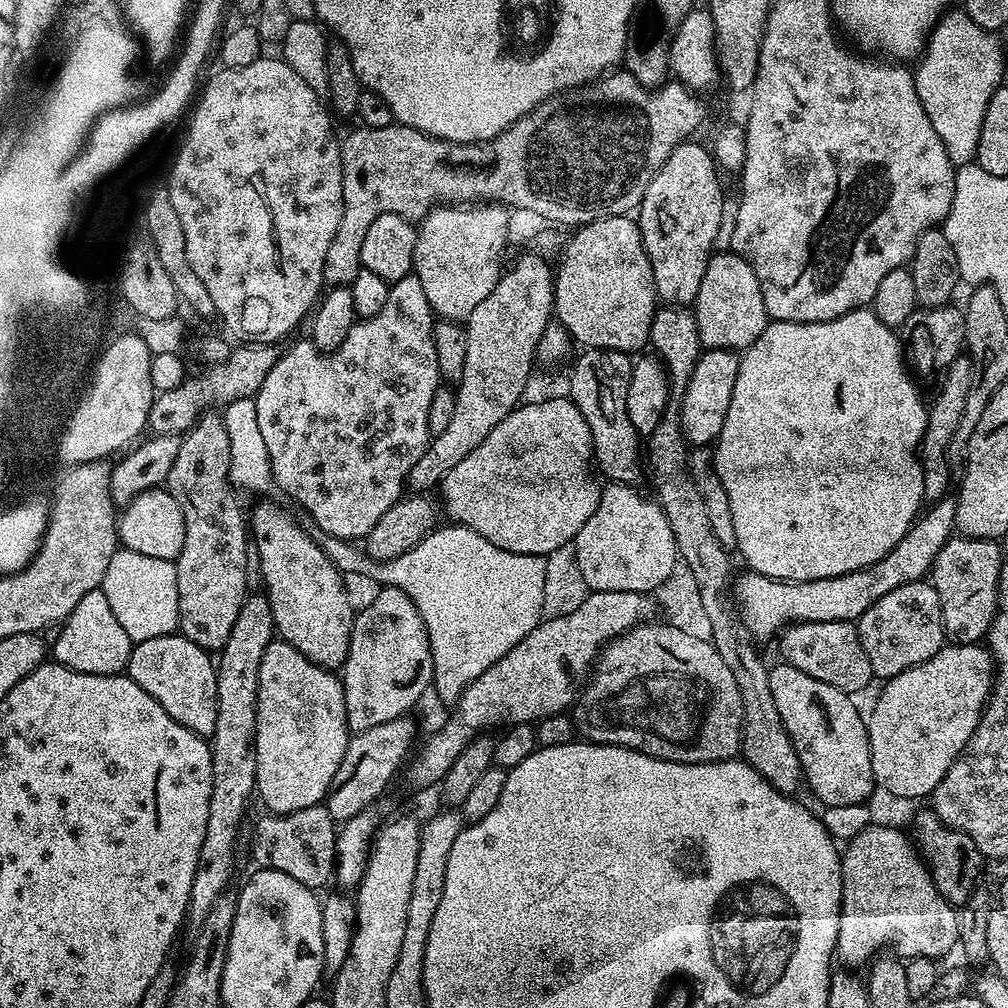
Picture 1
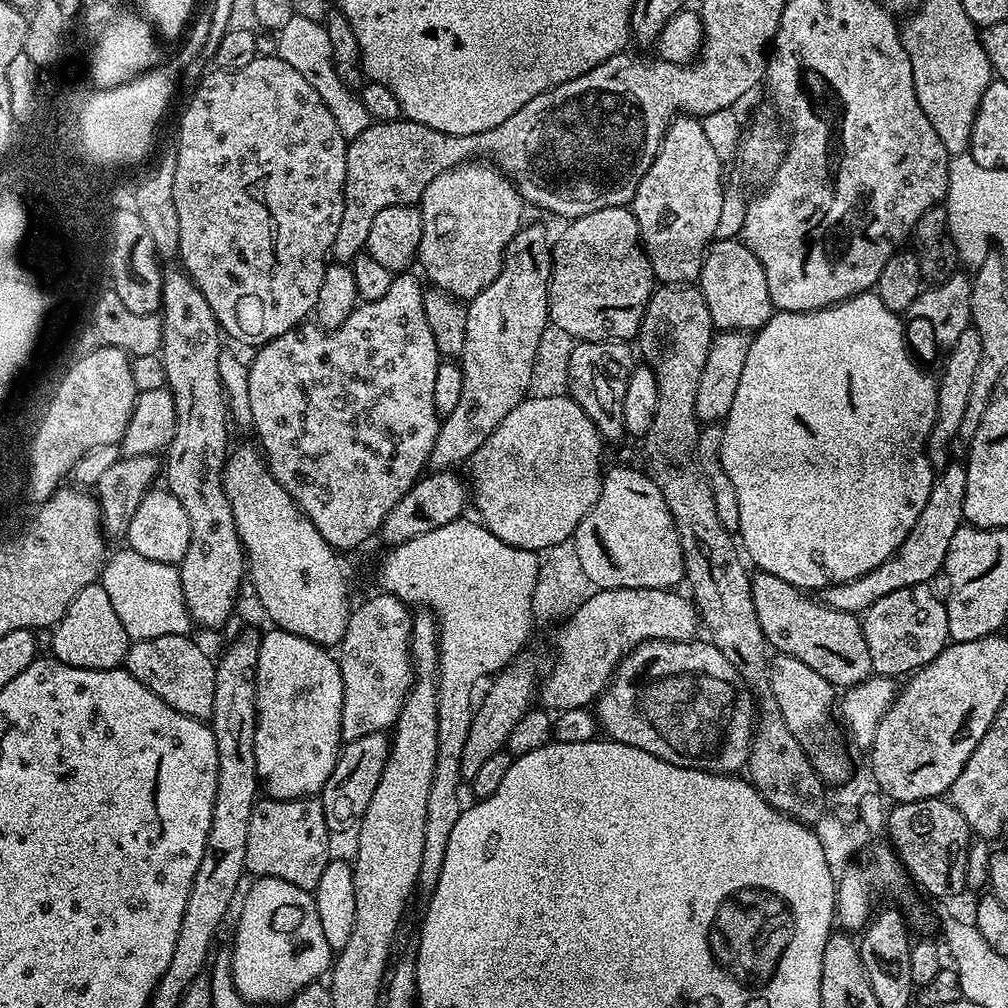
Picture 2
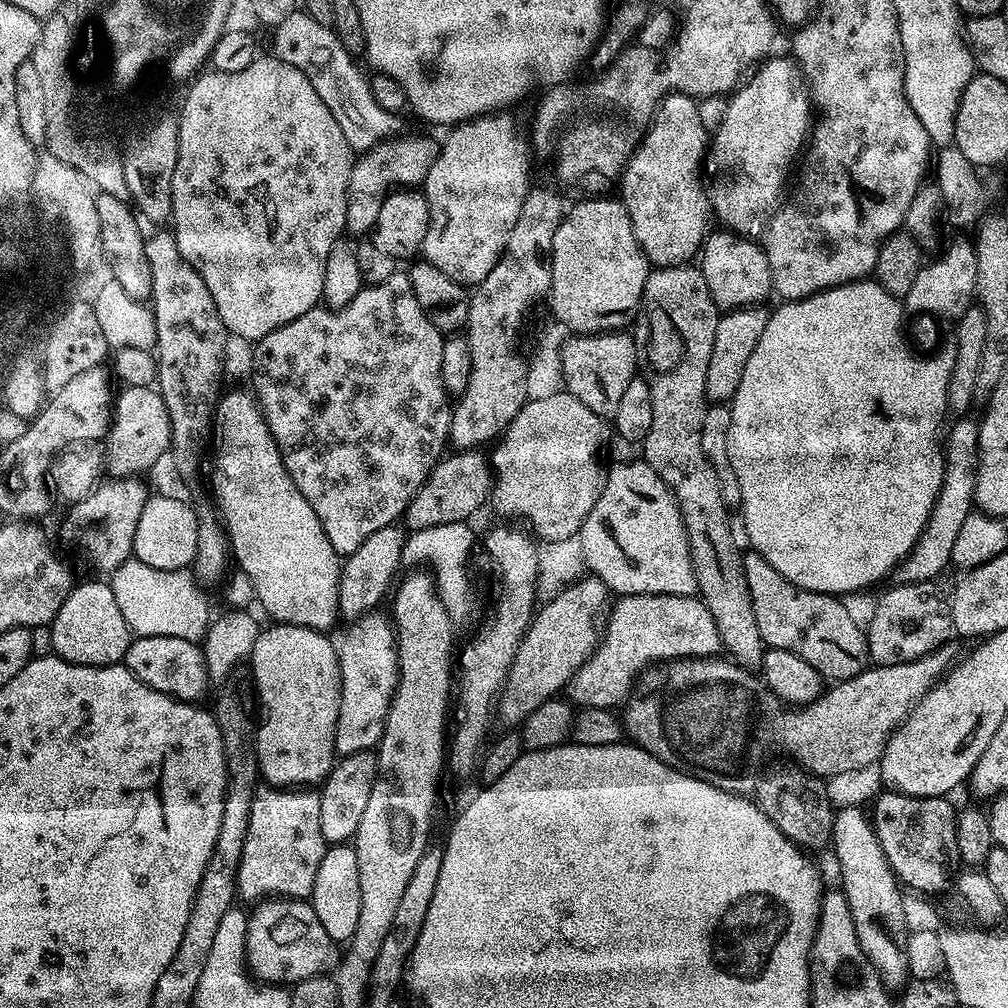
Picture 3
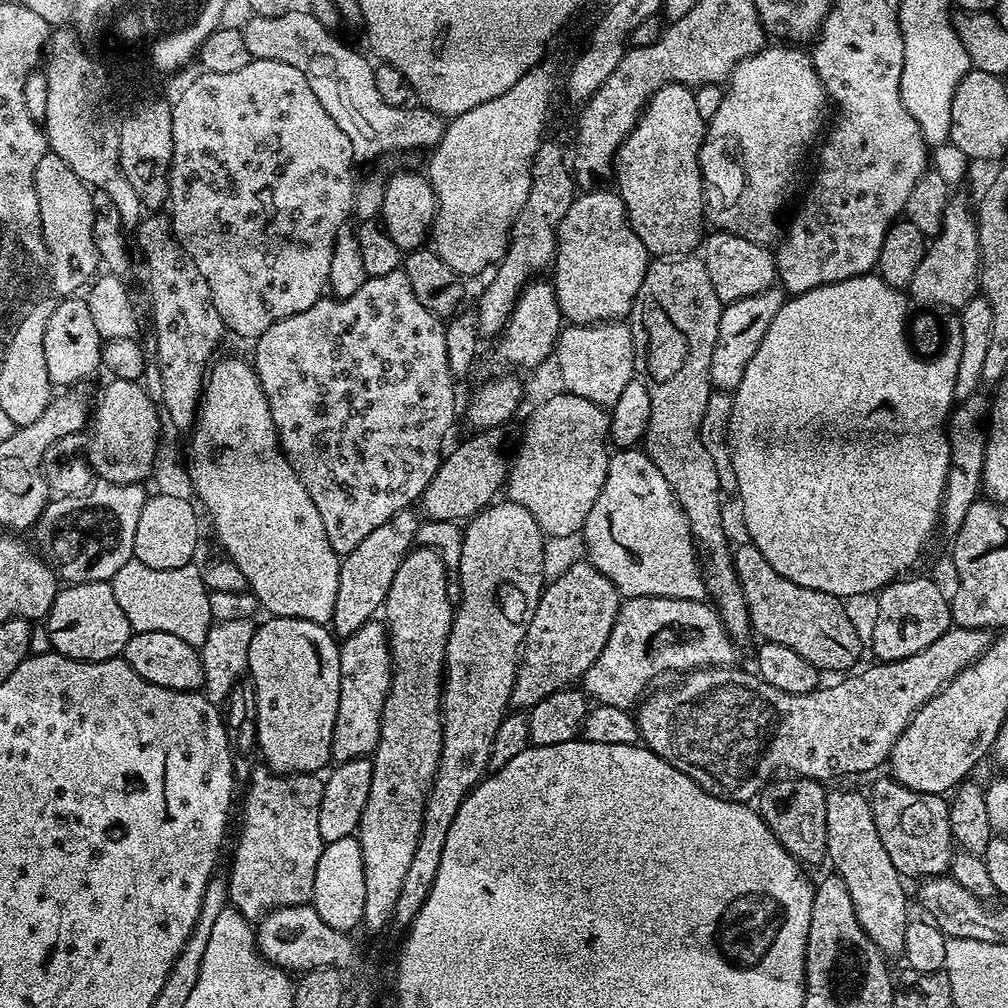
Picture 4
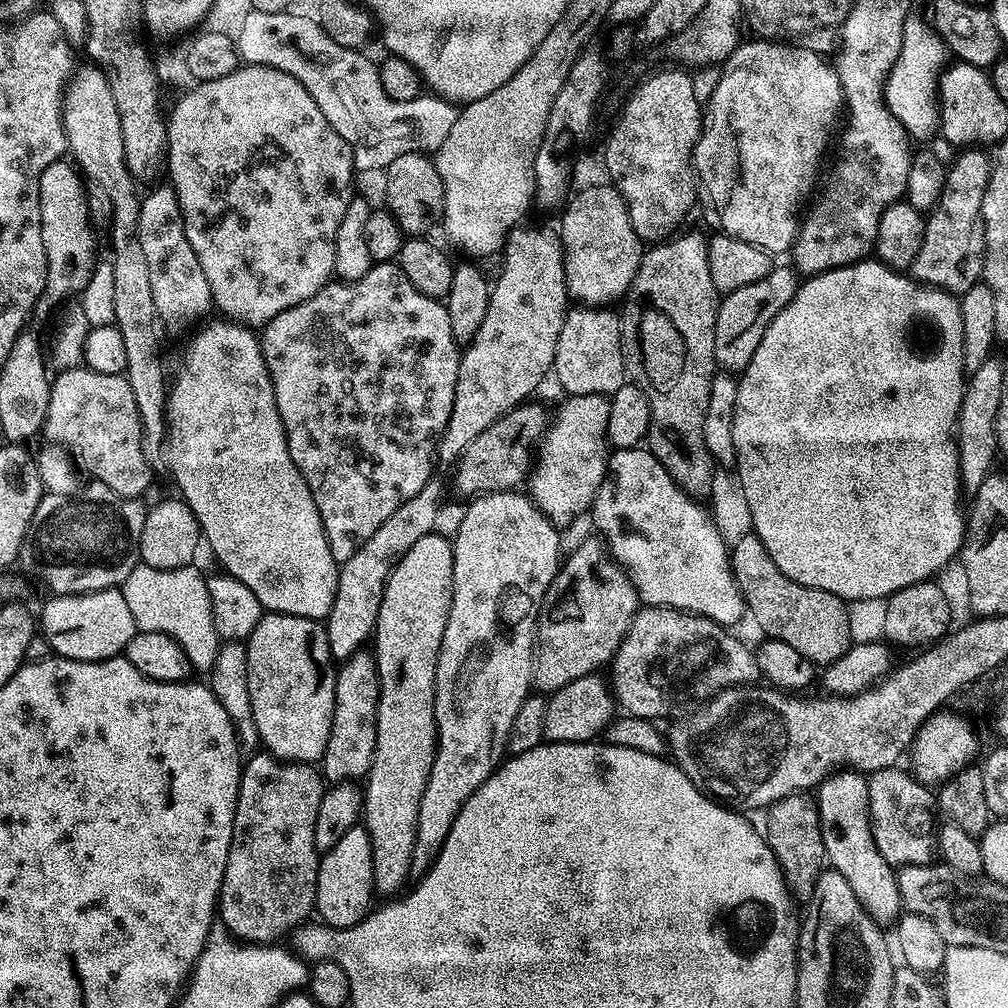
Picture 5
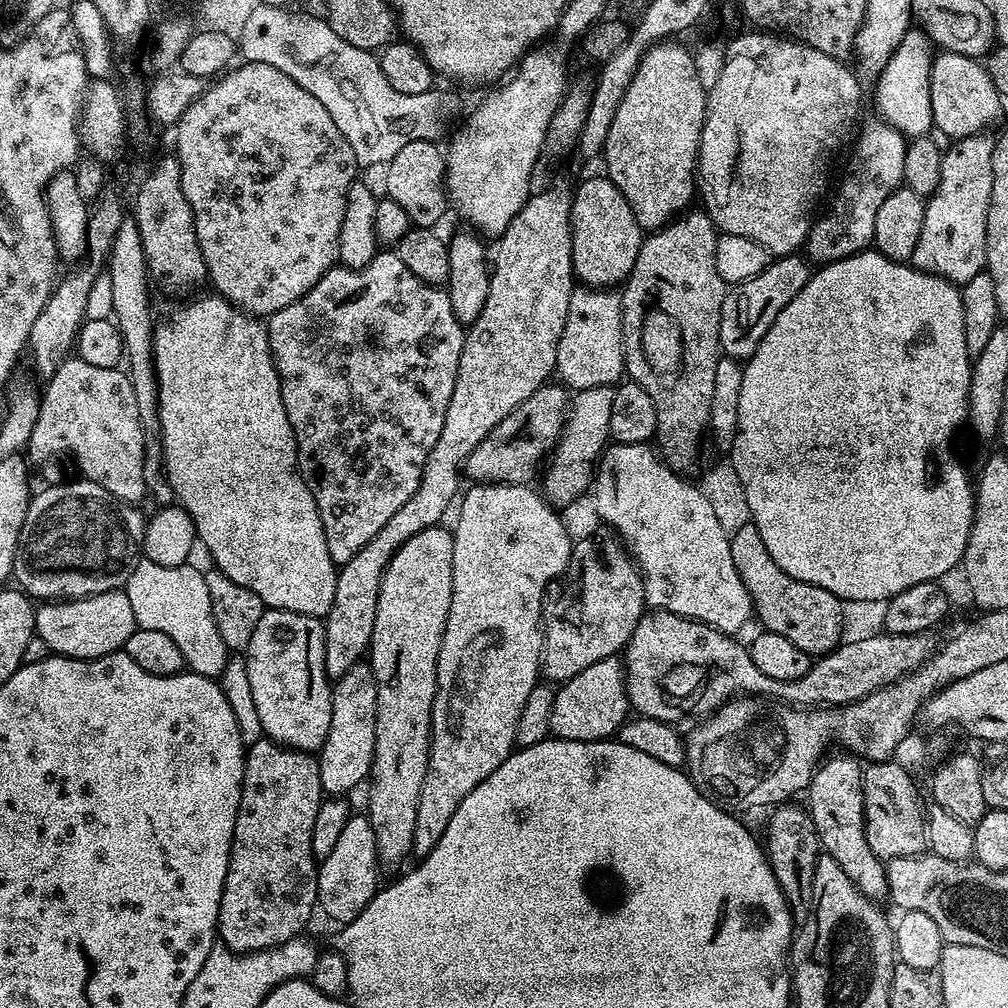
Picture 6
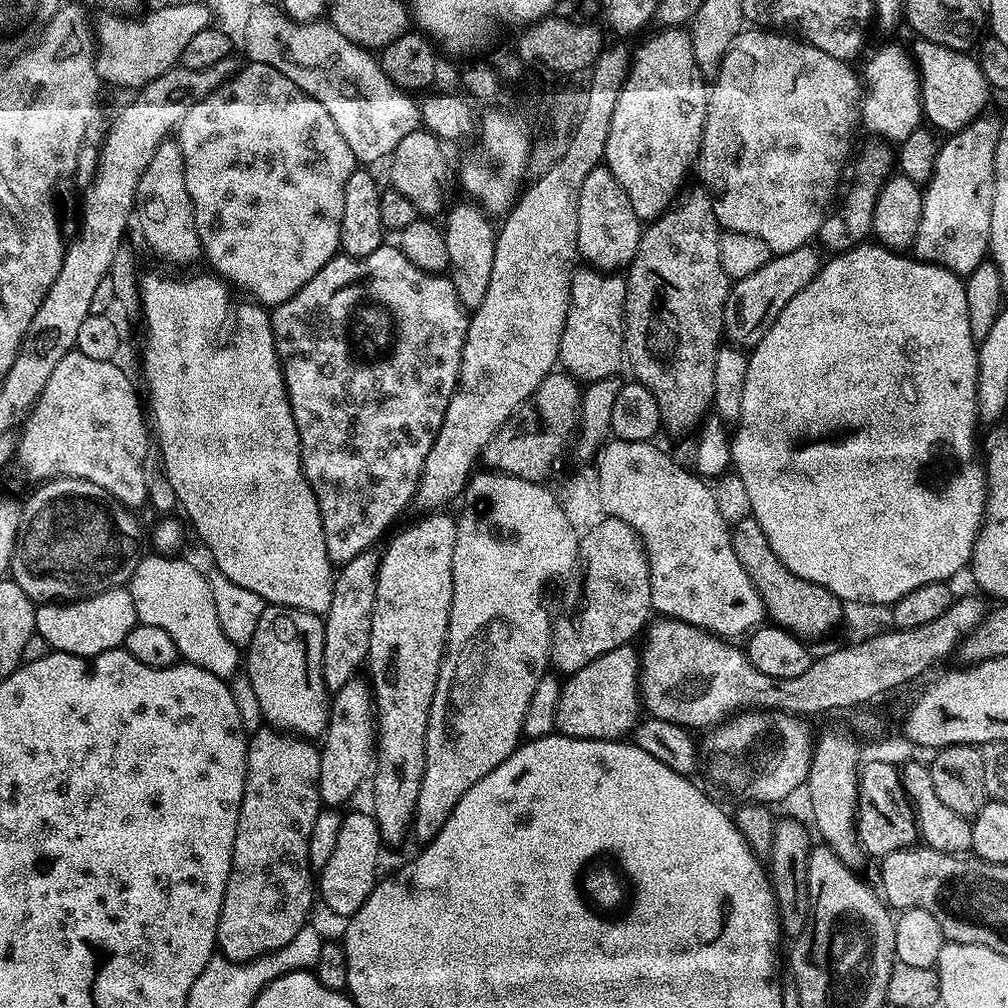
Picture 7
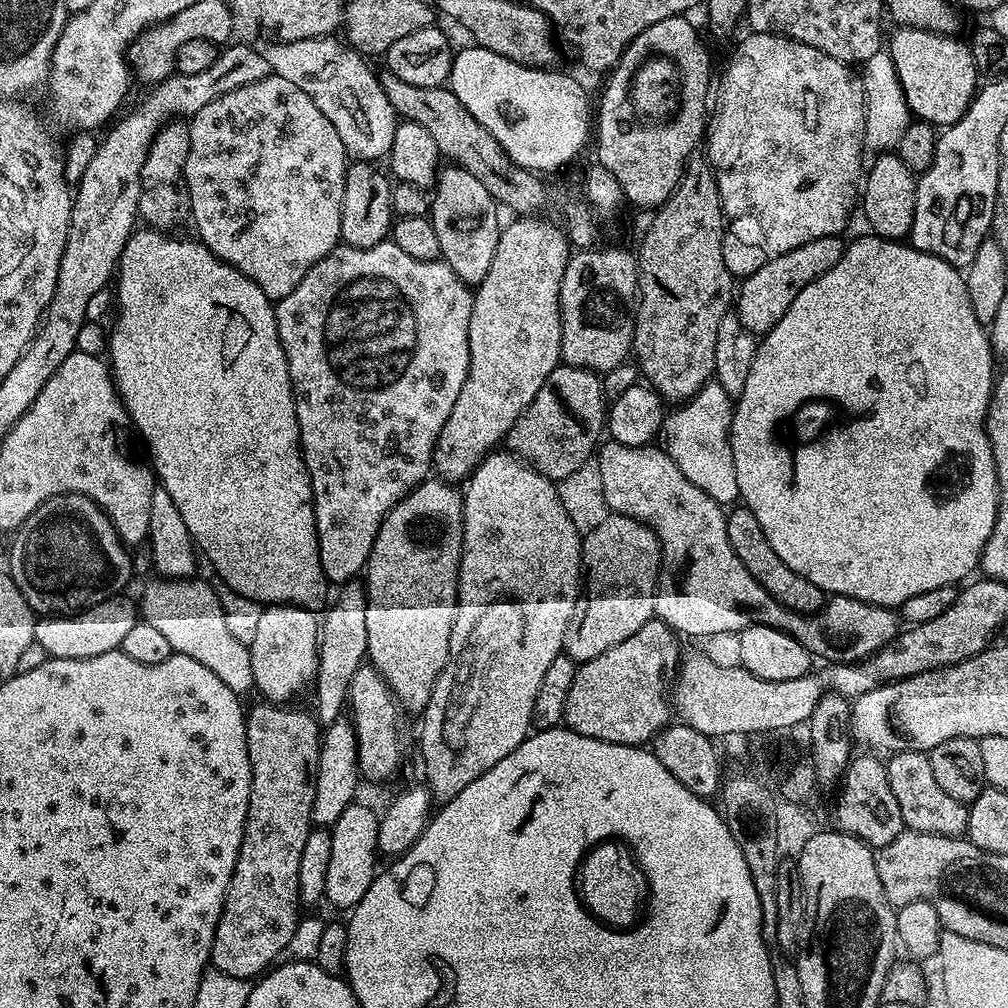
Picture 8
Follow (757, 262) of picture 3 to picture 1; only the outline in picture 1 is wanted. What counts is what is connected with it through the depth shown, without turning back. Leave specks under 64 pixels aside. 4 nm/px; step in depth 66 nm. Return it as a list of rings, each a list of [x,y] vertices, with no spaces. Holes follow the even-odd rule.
[[[734,250],[717,251],[708,260],[702,286],[698,286],[694,311],[704,348],[749,348],[770,323],[766,302],[762,302],[762,286],[758,286],[752,264]]]

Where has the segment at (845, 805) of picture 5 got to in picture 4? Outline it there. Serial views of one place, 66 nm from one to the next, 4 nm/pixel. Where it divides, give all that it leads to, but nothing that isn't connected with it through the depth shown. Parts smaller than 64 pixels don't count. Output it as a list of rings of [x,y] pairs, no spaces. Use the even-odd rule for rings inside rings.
[[[828,792],[826,802],[827,859],[832,860],[835,875],[846,882],[846,890],[854,902],[854,914],[872,943],[881,950],[903,949],[906,930],[910,923],[908,896],[904,893],[905,881],[899,870],[890,862],[882,838],[878,838],[878,826],[874,826],[874,814],[867,795],[860,792]]]

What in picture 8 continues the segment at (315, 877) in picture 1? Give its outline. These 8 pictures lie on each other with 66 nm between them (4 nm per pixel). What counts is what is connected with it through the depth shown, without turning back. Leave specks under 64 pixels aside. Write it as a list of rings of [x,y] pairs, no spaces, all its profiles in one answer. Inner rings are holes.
[[[288,702],[259,703],[253,708],[249,707],[246,712],[246,746],[250,754],[252,775],[250,802],[238,862],[226,890],[210,957],[211,967],[215,971],[247,981],[267,973],[270,965],[283,957],[286,942],[294,938],[294,930],[302,919],[298,865],[302,859],[302,849],[306,846],[306,838],[314,830],[312,807],[322,739],[321,725],[311,711],[291,708]]]

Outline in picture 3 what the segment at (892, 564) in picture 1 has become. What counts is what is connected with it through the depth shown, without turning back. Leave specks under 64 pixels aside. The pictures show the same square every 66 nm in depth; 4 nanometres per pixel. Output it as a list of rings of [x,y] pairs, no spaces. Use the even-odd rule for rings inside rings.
[[[957,419],[956,425],[952,429],[950,429],[951,427],[947,429],[946,439],[942,444],[944,473],[936,505],[932,507],[932,513],[928,515],[928,521],[918,542],[896,565],[894,569],[896,584],[926,584],[935,581],[935,576],[952,563],[954,542],[962,530],[962,522],[966,522],[966,518],[972,515],[976,499],[976,451],[978,450],[980,425],[975,419],[968,419]]]

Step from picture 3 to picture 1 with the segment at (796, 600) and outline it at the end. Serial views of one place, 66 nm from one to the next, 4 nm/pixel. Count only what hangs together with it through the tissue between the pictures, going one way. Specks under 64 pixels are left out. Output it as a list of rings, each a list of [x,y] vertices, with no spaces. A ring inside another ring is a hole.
[[[853,621],[789,624],[779,633],[779,640],[779,659],[783,663],[802,670],[802,674],[810,674],[810,678],[818,678],[818,682],[826,682],[826,686],[834,686],[843,692],[857,694],[856,692],[862,691],[868,683],[873,683],[870,658],[866,658],[866,650],[862,650],[860,629]]]

